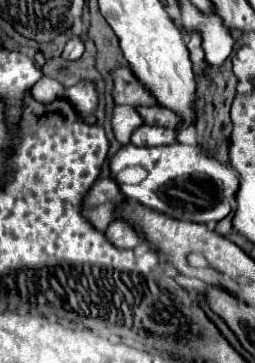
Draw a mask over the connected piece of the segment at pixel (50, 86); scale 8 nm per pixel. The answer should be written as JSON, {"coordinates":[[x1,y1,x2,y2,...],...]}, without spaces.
{"coordinates":[[43,76,35,86,33,86,33,96,35,100,41,100,41,102,51,102,55,98,65,98,65,88,63,84,59,84,55,78,49,78,49,76]]}

